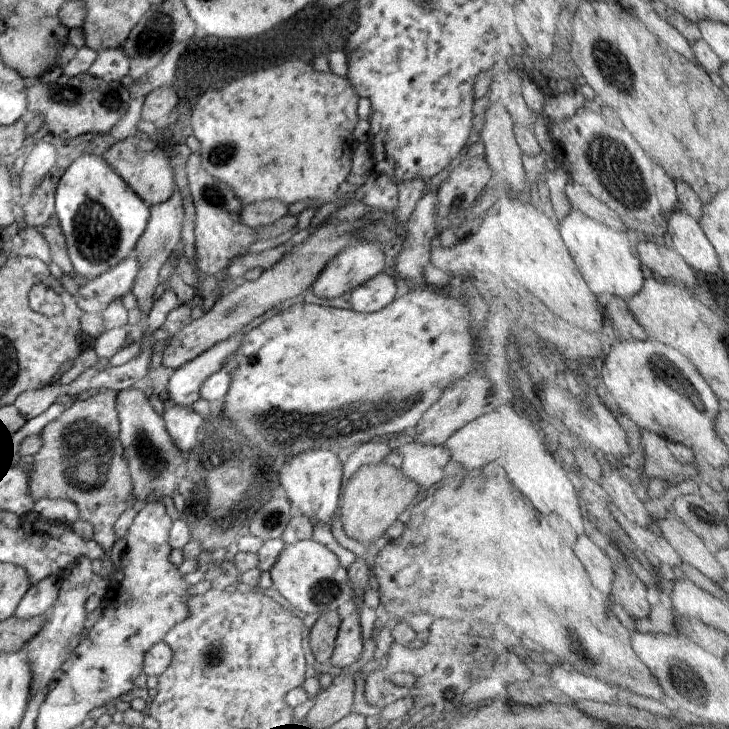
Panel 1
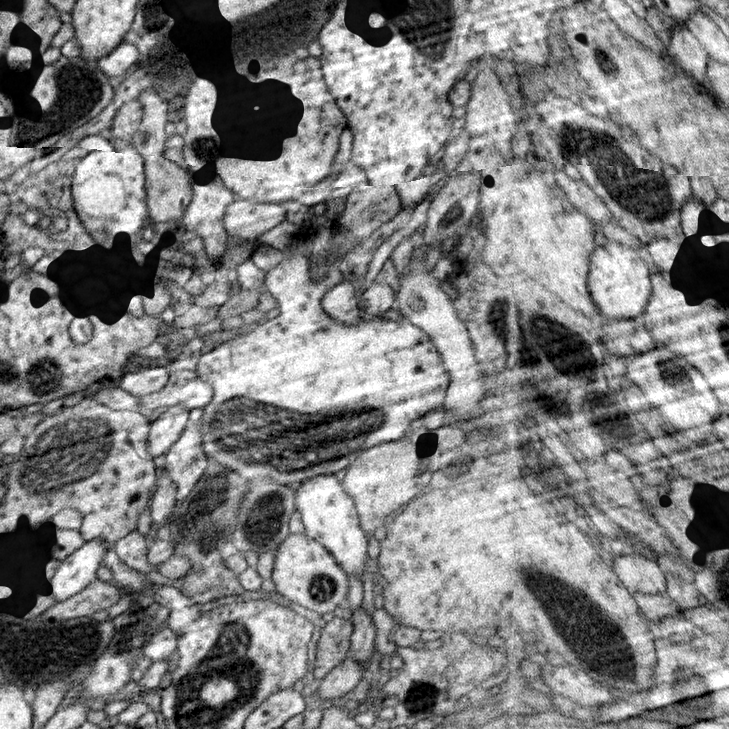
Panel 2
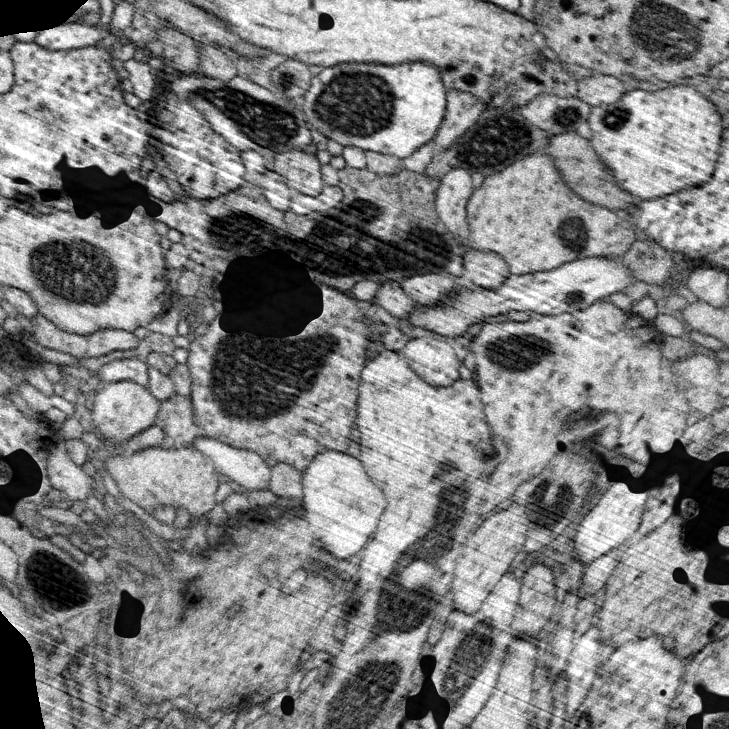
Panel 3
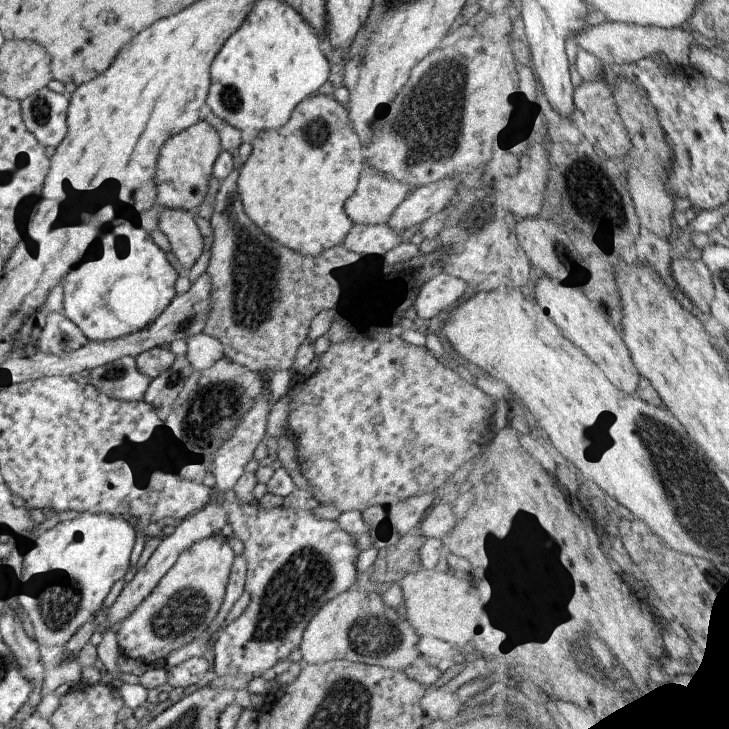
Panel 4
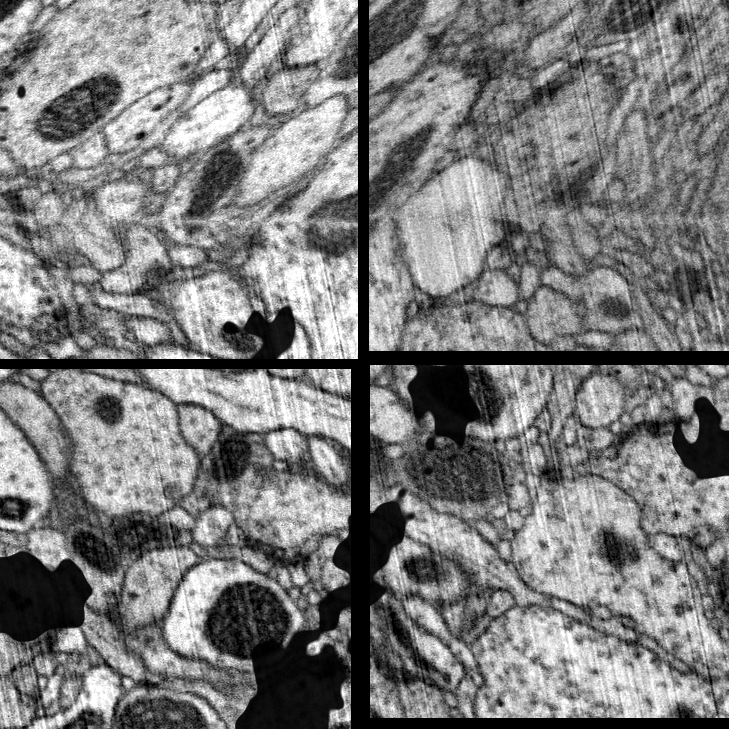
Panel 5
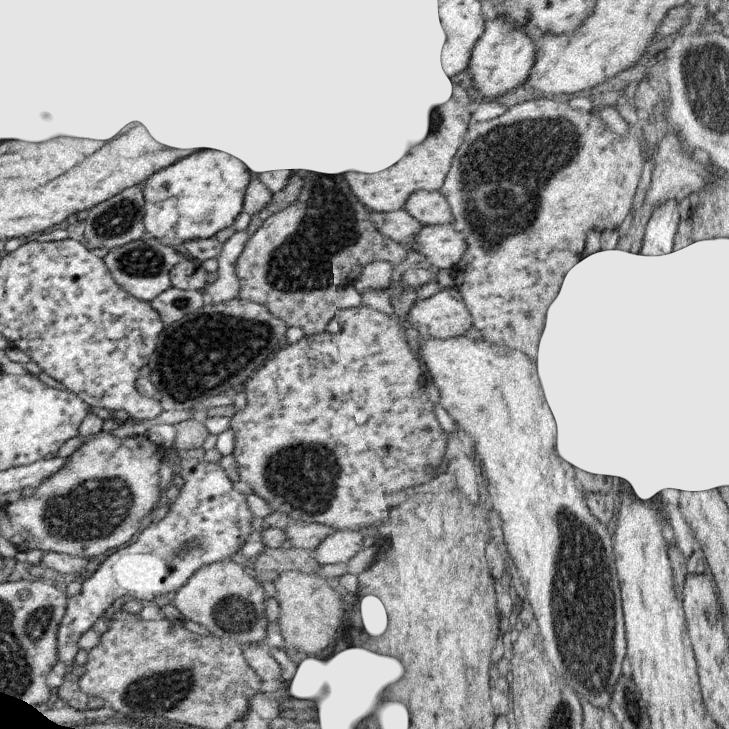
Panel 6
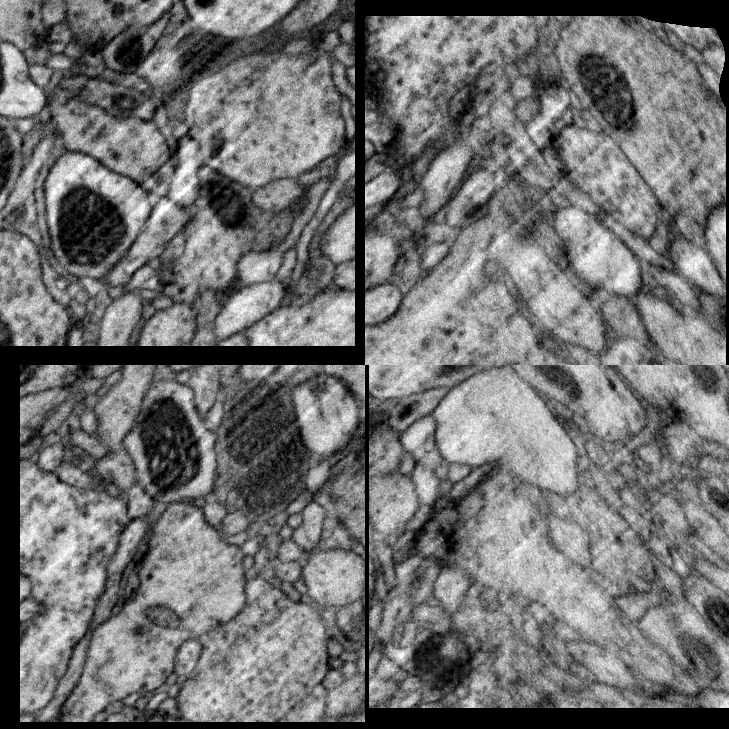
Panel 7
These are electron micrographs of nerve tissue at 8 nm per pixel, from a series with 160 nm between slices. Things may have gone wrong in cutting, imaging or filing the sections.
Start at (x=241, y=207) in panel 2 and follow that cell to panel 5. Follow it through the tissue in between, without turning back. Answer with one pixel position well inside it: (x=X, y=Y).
(x=201, y=428)

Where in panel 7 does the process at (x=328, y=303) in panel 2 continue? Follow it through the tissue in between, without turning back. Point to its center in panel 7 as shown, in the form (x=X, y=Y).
(x=370, y=263)

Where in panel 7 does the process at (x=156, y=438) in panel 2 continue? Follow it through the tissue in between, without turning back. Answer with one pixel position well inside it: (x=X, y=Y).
(x=248, y=303)

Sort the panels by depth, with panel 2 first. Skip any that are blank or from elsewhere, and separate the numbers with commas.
2, 1, 7, 5, 3, 6, 4

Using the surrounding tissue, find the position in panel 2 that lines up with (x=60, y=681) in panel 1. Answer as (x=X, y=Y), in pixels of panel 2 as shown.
(x=73, y=682)

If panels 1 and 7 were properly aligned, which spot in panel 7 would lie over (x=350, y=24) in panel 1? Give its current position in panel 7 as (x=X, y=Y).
(x=340, y=5)

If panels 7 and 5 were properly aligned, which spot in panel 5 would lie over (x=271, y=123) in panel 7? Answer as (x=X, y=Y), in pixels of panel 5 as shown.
(x=126, y=448)

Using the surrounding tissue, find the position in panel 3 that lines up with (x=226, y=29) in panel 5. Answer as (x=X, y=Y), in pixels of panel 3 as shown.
(x=604, y=626)

